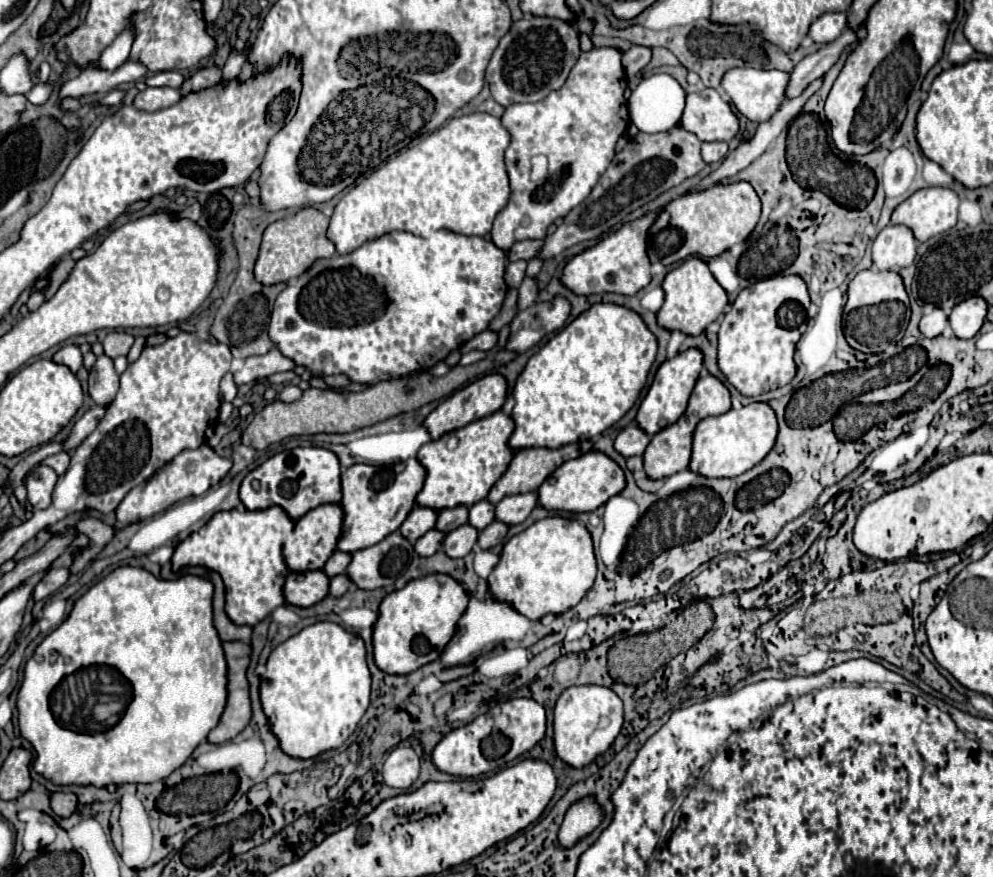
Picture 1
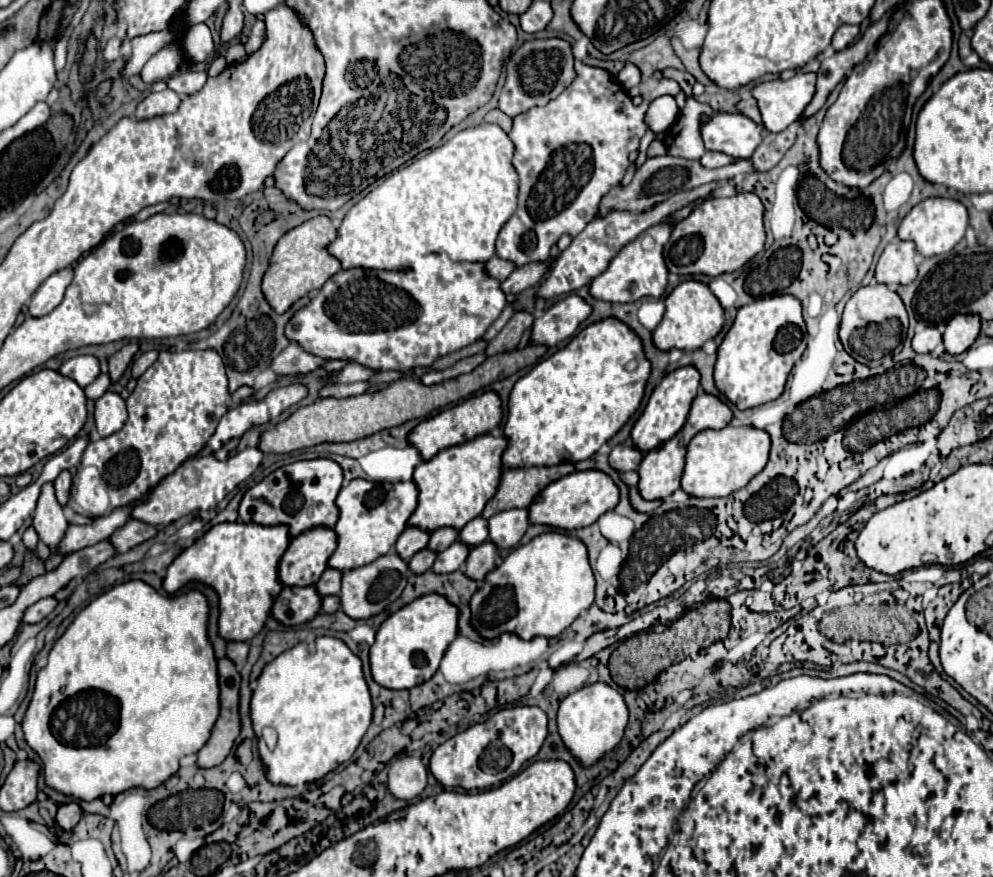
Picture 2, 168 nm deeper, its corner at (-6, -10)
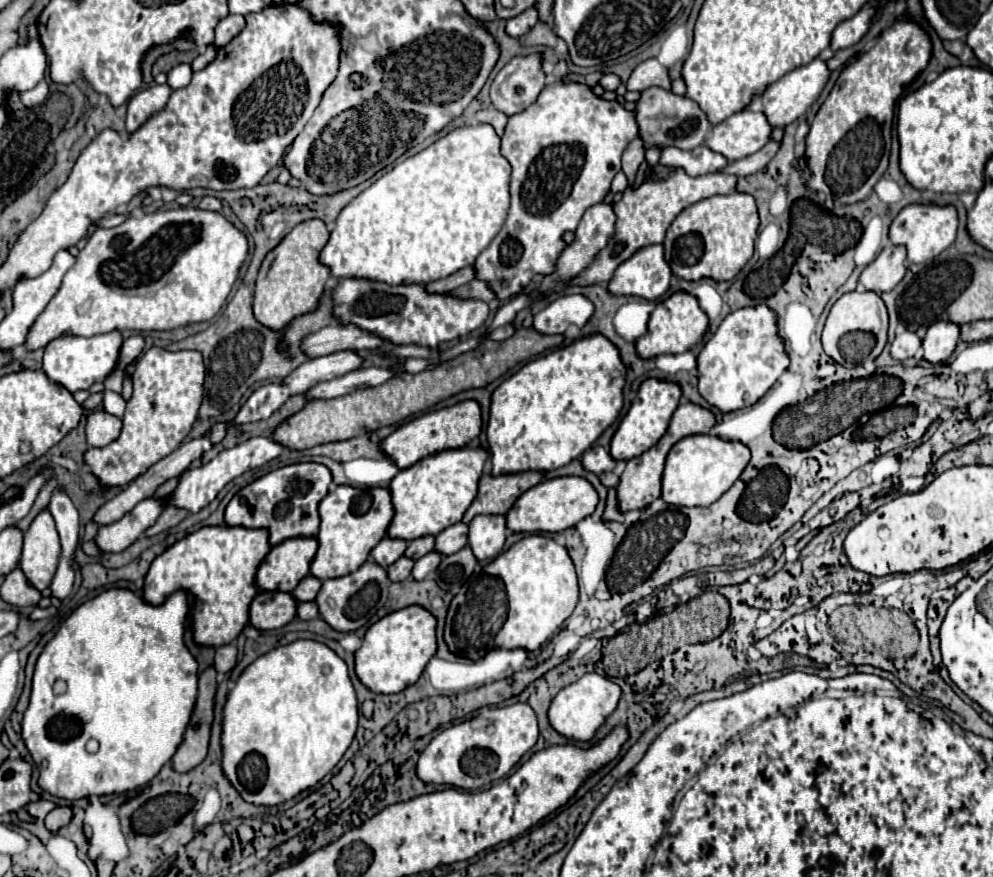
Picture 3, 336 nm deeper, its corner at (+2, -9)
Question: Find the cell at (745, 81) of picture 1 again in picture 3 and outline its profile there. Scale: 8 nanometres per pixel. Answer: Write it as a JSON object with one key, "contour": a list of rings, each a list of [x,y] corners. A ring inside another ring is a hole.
{"contour":[[[814,59],[812,63],[802,65],[802,67],[794,69],[794,71],[790,71],[790,73],[786,73],[786,75],[784,75],[782,79],[778,79],[776,83],[768,85],[766,91],[760,95],[762,105],[764,105],[764,115],[766,115],[768,123],[770,123],[772,127],[780,127],[780,125],[786,127],[786,125],[790,125],[792,121],[796,121],[800,115],[804,115],[806,109],[808,109],[808,107],[818,99],[818,95],[822,93],[824,85],[826,85],[826,81],[828,81],[828,75],[830,75],[830,71],[828,71],[826,63],[824,63],[822,59]]]}

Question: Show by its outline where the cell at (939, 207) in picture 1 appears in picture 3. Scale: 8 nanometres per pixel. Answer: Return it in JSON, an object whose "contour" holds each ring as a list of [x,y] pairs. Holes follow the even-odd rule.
{"contour":[[[906,205],[892,221],[890,225],[890,241],[894,245],[904,245],[908,249],[908,261],[910,263],[924,263],[928,259],[934,259],[938,253],[942,253],[946,247],[950,247],[956,239],[958,229],[958,213],[954,205]]]}

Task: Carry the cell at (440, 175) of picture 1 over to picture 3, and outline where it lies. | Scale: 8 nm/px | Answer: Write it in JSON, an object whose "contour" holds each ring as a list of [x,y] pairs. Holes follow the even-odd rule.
{"contour":[[[492,125],[460,127],[396,164],[338,215],[336,227],[320,253],[334,277],[366,277],[388,285],[430,283],[468,267],[500,231],[510,205],[510,163],[500,155],[500,137]]]}

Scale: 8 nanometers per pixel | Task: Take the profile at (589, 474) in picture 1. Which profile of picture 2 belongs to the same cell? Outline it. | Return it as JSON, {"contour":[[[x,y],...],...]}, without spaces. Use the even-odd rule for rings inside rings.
{"contour":[[[598,470],[572,472],[558,482],[546,486],[530,504],[528,518],[532,524],[546,524],[562,530],[576,530],[594,524],[604,512],[612,510],[618,504],[618,488],[610,476]]]}

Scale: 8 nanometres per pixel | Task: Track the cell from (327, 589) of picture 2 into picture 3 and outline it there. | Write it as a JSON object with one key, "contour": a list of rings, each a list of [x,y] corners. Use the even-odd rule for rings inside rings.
{"contour":[[[308,575],[292,591],[292,595],[296,597],[296,601],[314,601],[314,597],[318,595],[318,589],[322,589],[322,581],[318,577],[314,577],[314,575]]]}

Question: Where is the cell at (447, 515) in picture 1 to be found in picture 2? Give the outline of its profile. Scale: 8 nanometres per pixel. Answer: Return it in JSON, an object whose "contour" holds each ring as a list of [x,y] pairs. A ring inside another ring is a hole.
{"contour":[[[438,528],[430,534],[430,540],[428,540],[428,550],[432,552],[442,552],[446,550],[450,544],[454,544],[458,538],[458,532],[454,528]]]}

